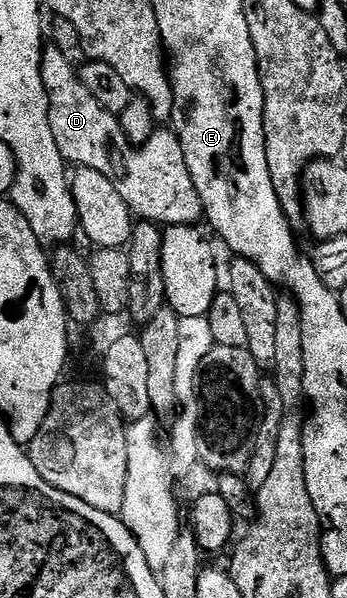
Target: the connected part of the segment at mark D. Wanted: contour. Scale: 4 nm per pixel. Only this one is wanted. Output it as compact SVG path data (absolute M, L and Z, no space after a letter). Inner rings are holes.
M55 45L44 47L42 56L42 84L46 88L50 102L50 125L57 141L57 150L61 150L64 161L68 165L97 170L105 174L117 186L117 194L125 198L132 213L140 221L170 226L173 224L198 225L204 219L203 203L197 194L197 186L193 186L193 178L189 174L189 166L185 162L185 150L179 141L178 131L163 132L157 130L153 138L142 146L130 144L127 135L121 130L119 117L116 113L105 110L101 102L85 86L82 75L75 72L76 65Z

